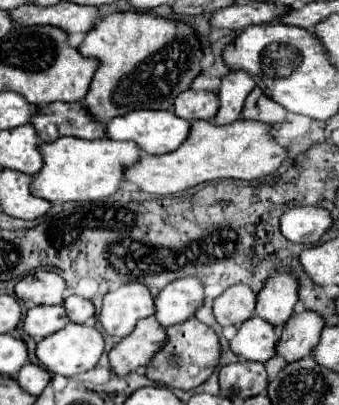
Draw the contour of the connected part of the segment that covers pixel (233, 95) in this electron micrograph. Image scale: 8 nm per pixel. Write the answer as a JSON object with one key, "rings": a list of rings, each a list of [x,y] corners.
{"rings":[[[229,70],[221,80],[223,80],[219,88],[221,108],[215,116],[215,124],[229,124],[241,116],[245,98],[255,88],[255,82],[251,74],[247,74],[245,70]]]}

